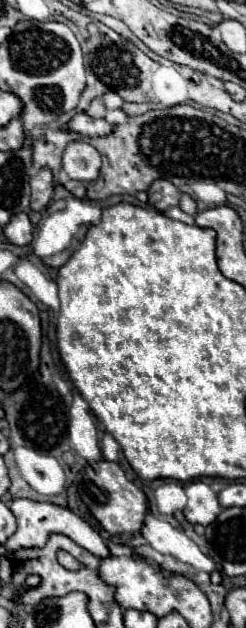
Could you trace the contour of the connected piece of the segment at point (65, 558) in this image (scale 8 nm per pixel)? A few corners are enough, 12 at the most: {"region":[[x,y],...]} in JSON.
{"region":[[66,551],[58,553],[58,561],[64,569],[76,571],[82,563]]}

